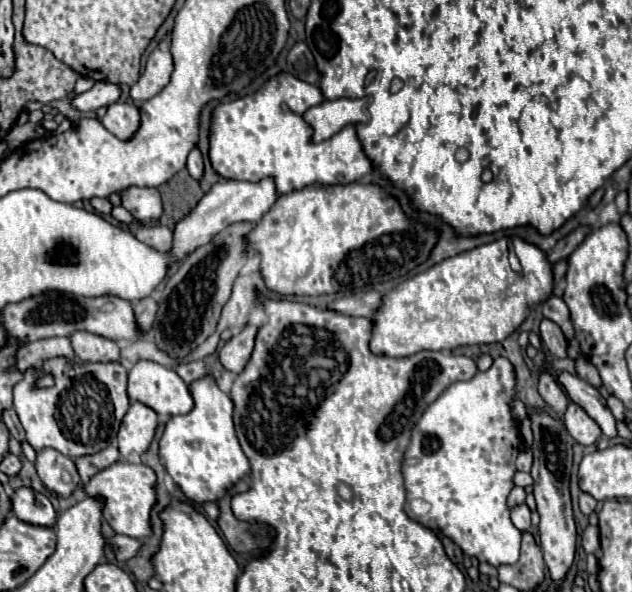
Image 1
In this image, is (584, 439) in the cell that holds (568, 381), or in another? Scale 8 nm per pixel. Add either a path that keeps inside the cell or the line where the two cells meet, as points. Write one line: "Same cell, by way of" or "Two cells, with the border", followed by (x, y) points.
Two cells, with the border (570, 402), (577, 403), (577, 405), (585, 409), (601, 428), (602, 436)

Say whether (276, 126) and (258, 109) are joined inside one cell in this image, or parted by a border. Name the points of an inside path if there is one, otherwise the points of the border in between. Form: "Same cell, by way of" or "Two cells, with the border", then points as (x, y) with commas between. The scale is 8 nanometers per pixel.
Same cell, by way of (276, 123)

